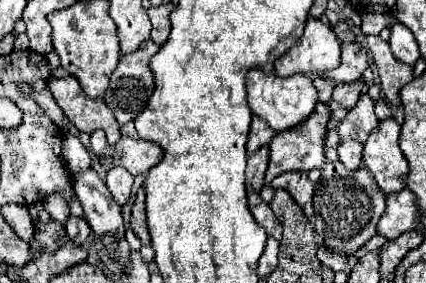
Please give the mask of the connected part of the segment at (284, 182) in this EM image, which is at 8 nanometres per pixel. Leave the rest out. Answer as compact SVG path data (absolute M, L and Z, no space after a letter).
M287 171L287 173L281 173L279 177L275 177L271 181L271 187L273 189L287 189L293 195L293 199L297 201L297 205L303 209L303 213L307 217L313 217L313 205L311 205L313 185L307 179L305 171Z

